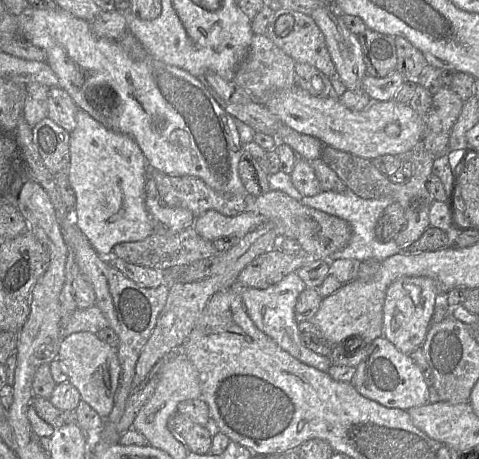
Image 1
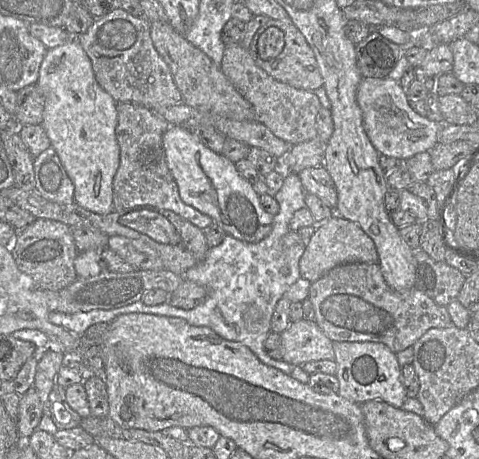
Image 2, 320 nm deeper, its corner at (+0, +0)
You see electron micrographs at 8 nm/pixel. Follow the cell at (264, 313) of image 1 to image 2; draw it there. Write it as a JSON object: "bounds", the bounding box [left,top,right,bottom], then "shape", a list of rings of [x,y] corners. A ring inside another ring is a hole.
{"bounds":[48,173,310,384],"shape":[[[295,173],[285,174],[281,189],[274,194],[280,209],[273,218],[271,232],[265,238],[257,243],[249,243],[227,234],[221,244],[208,249],[203,261],[183,274],[185,281],[192,281],[206,288],[208,296],[203,304],[184,310],[174,307],[168,302],[148,306],[139,300],[114,309],[95,309],[73,314],[53,311],[49,313],[48,319],[52,324],[63,327],[75,335],[82,335],[90,326],[98,323],[110,323],[123,314],[145,313],[177,317],[193,326],[208,327],[226,340],[242,343],[262,363],[282,371],[303,384],[308,384],[310,375],[301,366],[289,364],[283,360],[275,360],[266,353],[264,348],[264,342],[271,332],[271,319],[277,302],[288,288],[301,278],[300,259],[309,240],[286,246],[283,237],[290,231],[289,223],[294,213],[301,208],[306,208],[305,194],[306,191],[298,175]],[[283,267],[289,269],[288,275],[282,274]]]}

